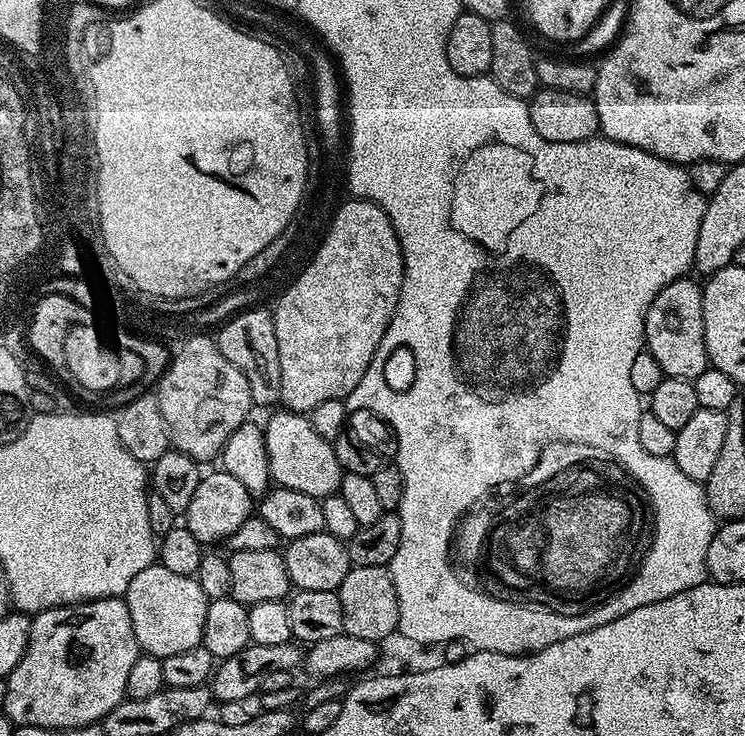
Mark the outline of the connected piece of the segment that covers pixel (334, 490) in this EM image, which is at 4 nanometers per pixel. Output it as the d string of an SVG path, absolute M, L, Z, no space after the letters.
M287 410L276 411L271 413L273 416L269 418L268 424L263 425L266 454L273 481L279 487L302 490L302 494L311 496L323 498L337 495L342 473L332 449L332 441L318 435L318 430L314 430L307 415Z

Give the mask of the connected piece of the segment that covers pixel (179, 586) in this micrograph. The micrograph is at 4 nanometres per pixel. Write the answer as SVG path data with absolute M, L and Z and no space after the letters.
M157 562L142 570L142 574L134 574L134 582L130 582L122 598L128 603L134 638L140 643L141 653L163 658L182 654L182 650L202 643L209 598L202 594L195 576L174 574L174 570L166 570Z

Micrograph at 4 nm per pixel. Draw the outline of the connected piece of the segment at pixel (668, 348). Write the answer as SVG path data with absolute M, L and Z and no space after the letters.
M681 278L670 282L650 302L644 319L644 342L646 350L662 366L665 376L694 381L702 370L710 367L704 333L704 289L692 278Z

